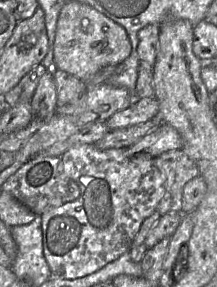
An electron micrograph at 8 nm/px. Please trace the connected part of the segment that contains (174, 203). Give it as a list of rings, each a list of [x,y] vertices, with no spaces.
[[[182,149],[161,154],[156,158],[156,166],[165,176],[165,192],[156,210],[160,215],[181,213],[183,187],[200,175],[198,166]]]

